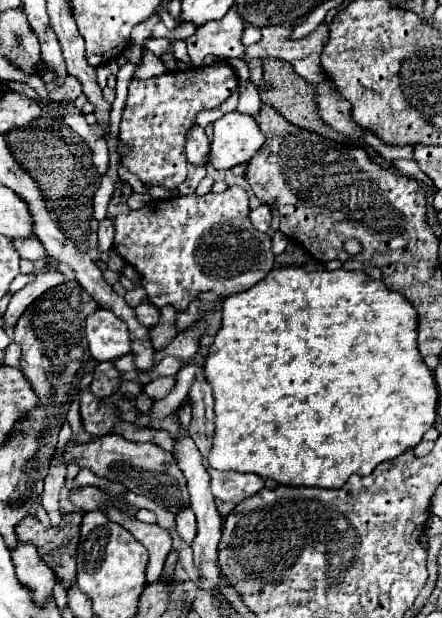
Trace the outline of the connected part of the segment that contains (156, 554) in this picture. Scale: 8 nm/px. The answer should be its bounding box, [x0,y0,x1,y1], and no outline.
[106,506,172,584]

